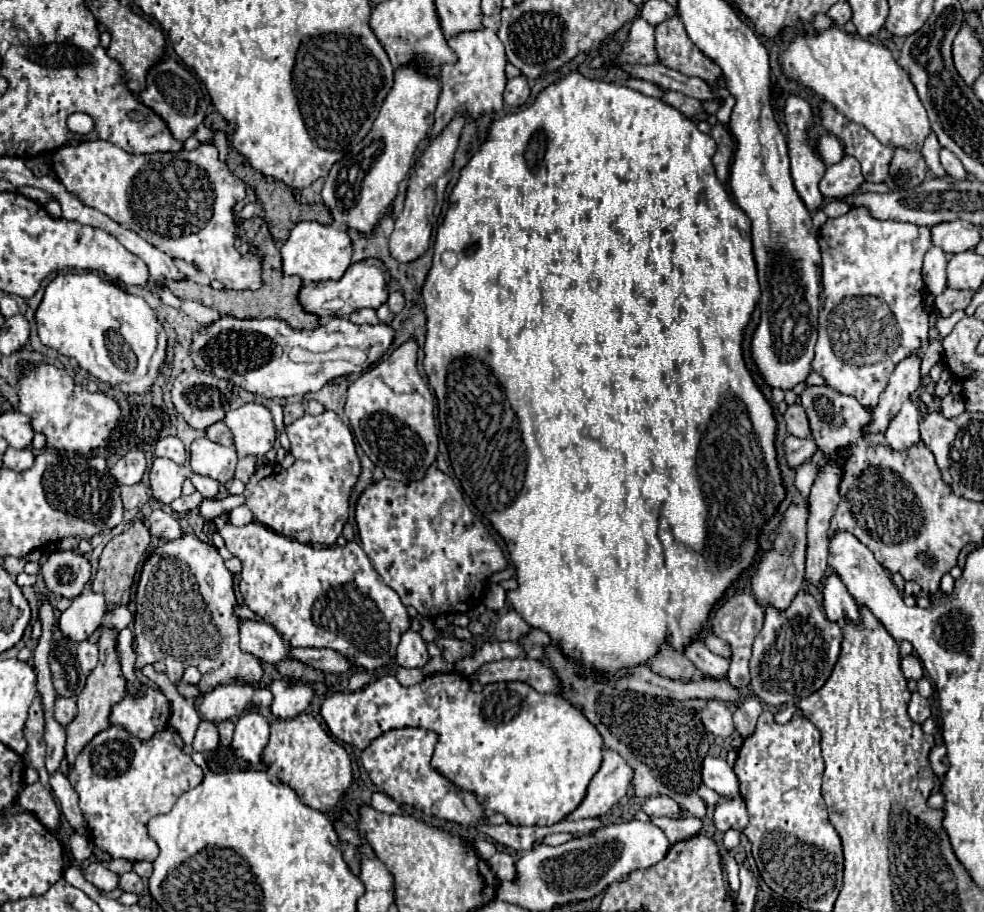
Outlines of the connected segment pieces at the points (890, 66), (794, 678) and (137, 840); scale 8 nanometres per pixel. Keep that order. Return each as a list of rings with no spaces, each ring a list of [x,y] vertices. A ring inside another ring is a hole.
[[[834,25],[824,33],[798,35],[780,55],[780,63],[788,79],[822,95],[834,109],[838,109],[838,113],[866,127],[884,145],[918,151],[924,139],[932,133],[926,109],[918,99],[908,73],[898,67],[890,49],[882,45],[848,35]]]
[[[796,593],[788,609],[784,611],[768,605],[764,627],[754,641],[754,653],[750,659],[752,691],[768,705],[796,703],[812,695],[830,677],[832,667],[840,655],[840,643],[840,625],[828,621],[812,593]]]
[[[108,727],[76,757],[68,779],[78,793],[92,843],[112,859],[122,857],[132,863],[156,859],[158,845],[150,839],[146,823],[154,815],[168,813],[182,793],[194,789],[204,779],[204,769],[182,751],[182,745],[182,737],[168,729],[148,741],[140,741],[122,727]]]

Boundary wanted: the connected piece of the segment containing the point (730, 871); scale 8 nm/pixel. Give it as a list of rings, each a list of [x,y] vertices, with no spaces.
[[[728,853],[726,857],[724,857],[724,861],[726,861],[726,879],[728,879],[728,885],[730,885],[730,889],[732,891],[736,891],[738,887],[740,887],[740,881],[738,881],[738,863],[734,861],[734,857],[732,857],[732,853]]]

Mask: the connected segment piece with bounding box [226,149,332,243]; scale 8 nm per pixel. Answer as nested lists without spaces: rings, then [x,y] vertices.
[[[230,149],[230,151],[228,151],[226,165],[228,165],[228,169],[230,169],[238,179],[246,181],[246,185],[254,189],[254,193],[256,193],[256,203],[260,203],[262,209],[264,209],[264,221],[266,221],[266,223],[270,221],[270,235],[274,237],[274,241],[284,243],[284,241],[288,239],[288,235],[290,235],[290,229],[292,229],[296,223],[304,221],[304,219],[308,219],[308,221],[318,221],[318,223],[324,223],[324,225],[332,223],[330,211],[328,211],[324,205],[316,203],[316,205],[308,205],[308,209],[304,209],[302,203],[296,201],[294,189],[290,189],[288,185],[284,185],[282,181],[276,181],[276,183],[274,183],[274,181],[266,179],[262,173],[254,171],[252,167],[248,169],[248,165],[246,165],[246,169],[244,169],[242,163],[244,163],[244,157],[242,157],[236,149]]]

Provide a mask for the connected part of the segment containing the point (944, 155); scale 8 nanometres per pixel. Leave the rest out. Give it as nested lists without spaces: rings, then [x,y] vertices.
[[[942,149],[942,151],[940,151],[940,161],[942,161],[946,173],[948,173],[952,179],[966,179],[966,177],[968,177],[968,173],[966,173],[966,169],[962,167],[962,163],[958,161],[958,157],[956,157],[954,153],[950,153],[948,149]]]

